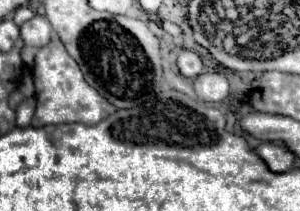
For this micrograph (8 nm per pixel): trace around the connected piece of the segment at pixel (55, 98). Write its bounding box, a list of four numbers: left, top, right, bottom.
[31,36,115,128]

